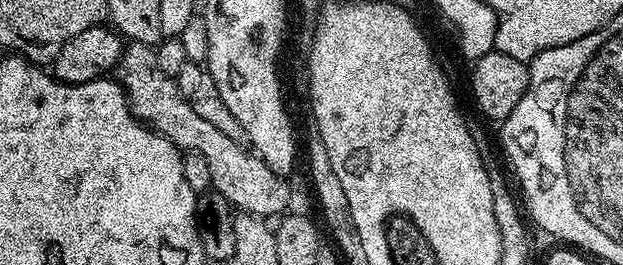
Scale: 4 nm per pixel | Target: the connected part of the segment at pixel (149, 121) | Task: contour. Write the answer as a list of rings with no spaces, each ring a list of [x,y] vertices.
[[[128,43],[113,69],[113,76],[123,88],[131,112],[141,123],[158,136],[173,142],[184,153],[196,152],[205,158],[205,162],[209,162],[211,188],[221,193],[232,209],[260,218],[278,217],[288,211],[291,188],[283,181],[286,179],[273,171],[250,147],[229,138],[229,134],[221,134],[217,126],[201,118],[194,103],[181,94],[175,77],[161,70],[156,49],[152,45]]]

